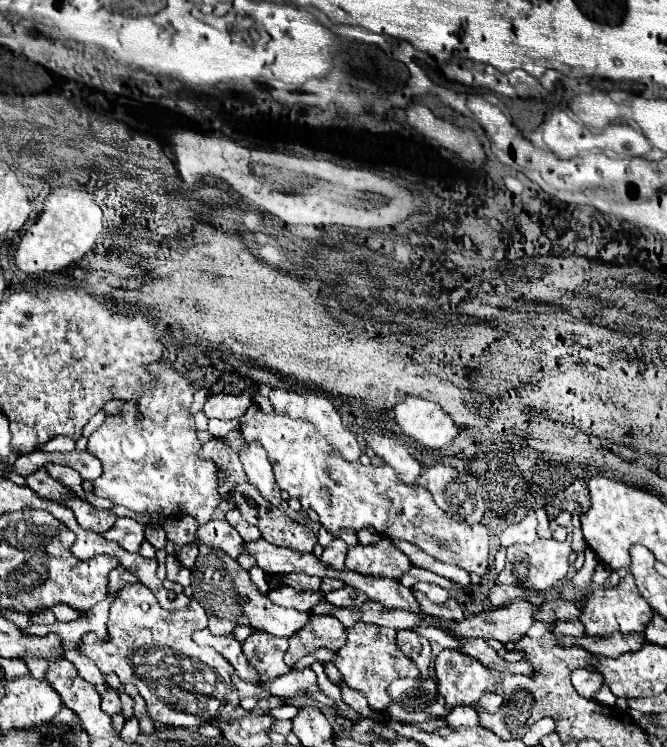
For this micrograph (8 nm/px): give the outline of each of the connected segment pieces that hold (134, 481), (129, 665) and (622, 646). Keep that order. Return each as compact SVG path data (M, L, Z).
M166 362L148 364L146 370L150 374L150 380L142 386L144 394L140 394L138 400L124 402L120 414L108 414L104 424L96 428L88 438L86 452L96 456L104 468L102 476L94 482L94 494L100 498L108 498L114 504L126 506L128 510L142 514L146 518L166 520L166 518L176 518L180 514L188 514L198 520L198 526L202 526L202 522L206 524L212 518L222 498L218 494L216 464L202 462L198 458L198 450L202 448L202 444L196 438L194 418L188 412L192 404L194 388L184 376L180 376Z
M128 584L112 602L110 618L108 618L108 632L110 640L100 640L93 632L88 632L82 638L78 650L96 662L96 666L104 674L116 674L122 684L134 684L140 692L140 696L146 700L146 714L156 722L164 726L176 726L176 728L190 728L204 724L212 718L222 718L232 714L240 700L236 694L236 688L230 684L230 678L234 674L232 664L218 654L214 648L200 648L192 642L192 630L200 630L206 626L206 610L192 600L192 604L186 610L164 610L156 596L144 586L144 584Z
M612 634L612 636L586 636L586 638L572 638L564 636L562 644L580 644L582 648L588 648L592 654L618 658L624 652L638 650L644 642L644 634Z

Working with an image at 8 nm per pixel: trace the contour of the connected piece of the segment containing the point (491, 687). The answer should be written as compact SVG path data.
M442 650L436 656L436 676L438 692L446 700L446 710L474 706L482 694L496 690L492 672L458 650Z

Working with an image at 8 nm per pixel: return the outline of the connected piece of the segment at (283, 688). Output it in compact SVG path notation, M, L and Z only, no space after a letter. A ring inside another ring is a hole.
M306 668L304 672L290 670L288 674L278 676L272 684L268 684L268 690L272 692L272 696L294 698L294 696L302 694L302 696L312 696L326 706L332 706L332 700L324 692L320 692L320 688L316 684L316 674L312 668Z

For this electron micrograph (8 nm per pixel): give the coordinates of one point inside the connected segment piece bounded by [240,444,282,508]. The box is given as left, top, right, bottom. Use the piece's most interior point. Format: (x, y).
(254, 459)

